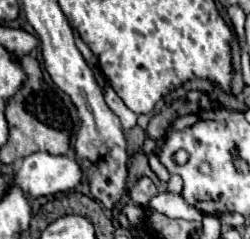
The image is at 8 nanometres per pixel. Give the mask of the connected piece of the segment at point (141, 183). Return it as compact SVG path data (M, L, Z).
M142 176L142 178L138 178L136 184L128 190L128 194L130 194L130 200L132 200L134 204L146 208L148 202L150 202L150 198L156 196L158 190L156 190L156 186L154 186L154 182L152 182L150 178Z

